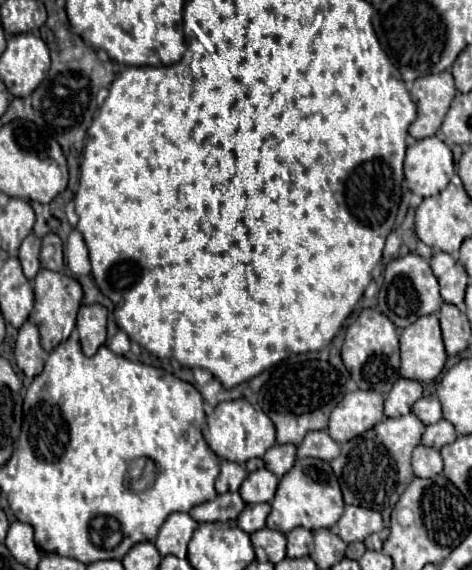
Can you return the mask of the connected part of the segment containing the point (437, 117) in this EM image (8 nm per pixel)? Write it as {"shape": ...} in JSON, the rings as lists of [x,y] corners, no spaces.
{"shape":[[[449,71],[419,77],[411,87],[411,97],[417,103],[417,119],[409,127],[409,135],[415,139],[431,137],[439,131],[443,117],[455,97],[453,75]]]}

